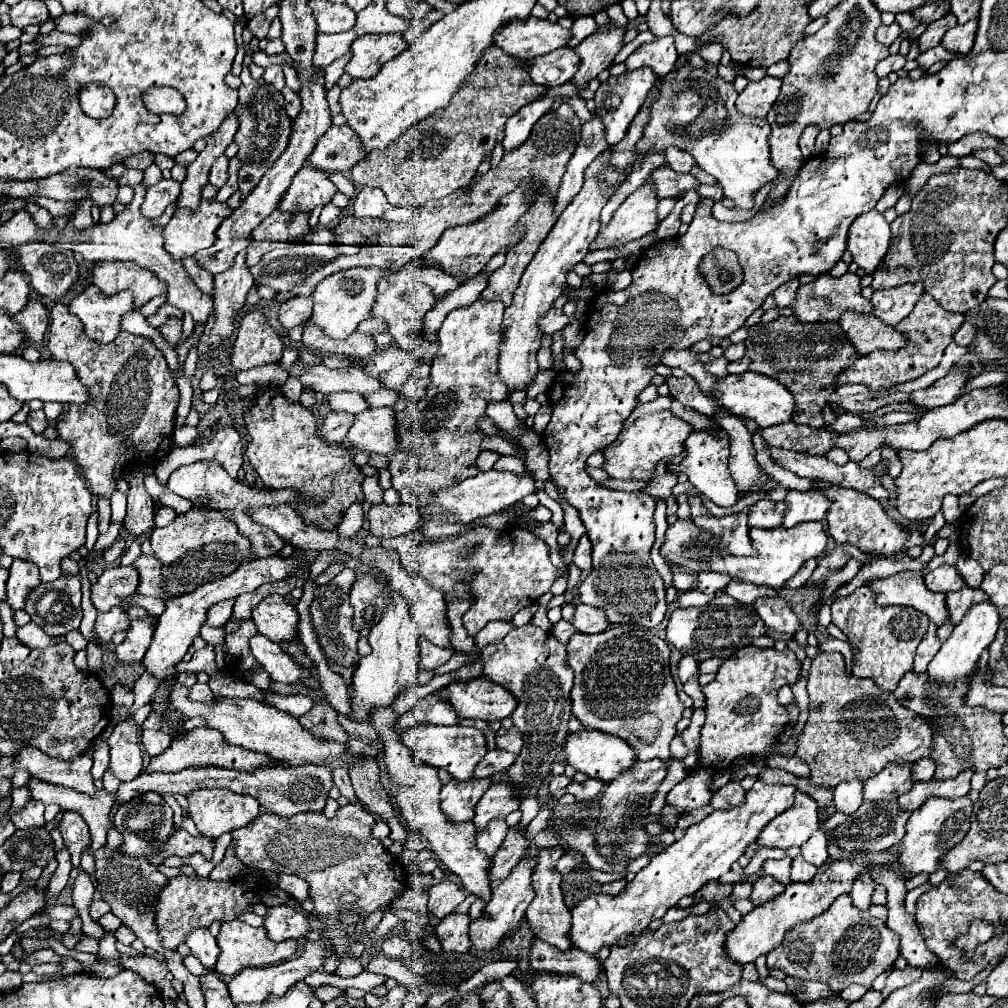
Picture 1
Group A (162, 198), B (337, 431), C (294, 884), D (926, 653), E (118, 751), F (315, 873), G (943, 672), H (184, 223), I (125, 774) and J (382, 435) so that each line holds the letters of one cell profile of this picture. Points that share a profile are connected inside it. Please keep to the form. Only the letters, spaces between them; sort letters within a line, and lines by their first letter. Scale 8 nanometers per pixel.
A
B
C
D
E I
F
G
H
J

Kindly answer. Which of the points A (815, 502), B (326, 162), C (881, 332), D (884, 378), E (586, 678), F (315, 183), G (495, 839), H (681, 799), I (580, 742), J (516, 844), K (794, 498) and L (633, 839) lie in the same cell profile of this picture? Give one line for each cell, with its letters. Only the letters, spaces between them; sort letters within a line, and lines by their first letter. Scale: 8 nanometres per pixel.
A K
B
C
D
E
F
G
H
I
J
L

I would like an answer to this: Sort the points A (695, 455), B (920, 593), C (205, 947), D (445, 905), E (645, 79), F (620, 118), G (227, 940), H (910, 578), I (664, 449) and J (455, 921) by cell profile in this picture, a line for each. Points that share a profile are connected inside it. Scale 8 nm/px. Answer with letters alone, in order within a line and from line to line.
A
B H
C
D
E F
G
I
J

